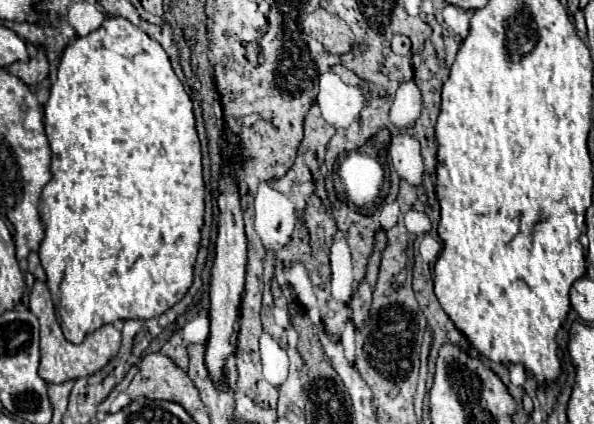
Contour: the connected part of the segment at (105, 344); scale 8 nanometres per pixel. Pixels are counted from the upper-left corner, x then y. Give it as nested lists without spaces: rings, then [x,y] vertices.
[[[36,282],[30,292],[30,312],[40,320],[40,368],[38,374],[46,384],[62,384],[68,380],[78,380],[82,376],[92,376],[102,370],[120,350],[120,332],[108,324],[94,334],[88,334],[82,344],[72,344],[64,338],[60,324],[56,320],[54,304],[44,282]]]

